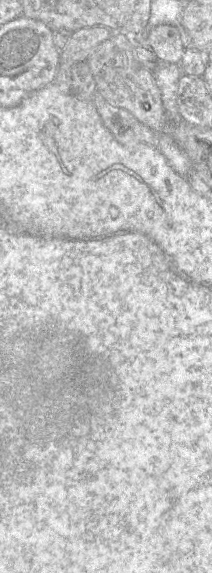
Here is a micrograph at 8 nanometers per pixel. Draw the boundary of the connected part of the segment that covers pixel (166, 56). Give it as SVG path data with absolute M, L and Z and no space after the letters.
M169 24L153 27L147 35L147 45L165 63L180 64L185 52L179 30Z

